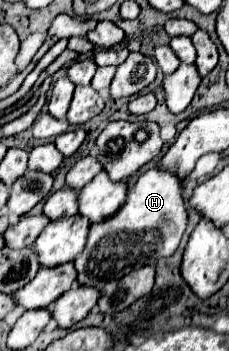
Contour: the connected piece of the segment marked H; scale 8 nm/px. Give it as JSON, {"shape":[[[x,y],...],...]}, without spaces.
{"shape":[[[158,166],[144,172],[130,188],[126,204],[100,224],[92,224],[84,252],[74,260],[78,270],[78,282],[86,286],[102,288],[110,280],[126,276],[130,270],[142,268],[158,258],[172,256],[188,226],[186,202],[182,198],[182,180]]]}

